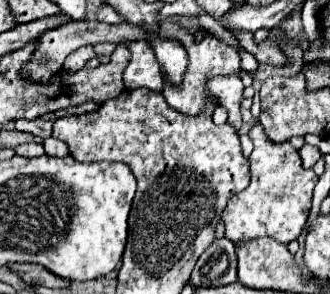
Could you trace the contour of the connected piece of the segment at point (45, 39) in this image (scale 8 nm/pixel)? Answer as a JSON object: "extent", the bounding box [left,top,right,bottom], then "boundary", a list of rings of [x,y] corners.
{"extent":[24,20,142,84],"boundary":[[[68,20],[66,24],[60,24],[58,28],[52,28],[52,30],[44,32],[40,36],[38,50],[36,50],[34,58],[30,60],[30,64],[26,66],[24,76],[44,84],[56,70],[62,68],[66,56],[72,54],[74,50],[78,50],[82,46],[94,46],[98,42],[114,42],[114,44],[120,44],[120,42],[126,42],[126,40],[142,40],[142,32],[138,32],[138,28],[130,28],[128,24],[114,26],[114,24],[102,24],[102,22],[96,22],[96,20],[92,20],[92,22],[88,22],[88,20],[80,20],[80,22]]]}

